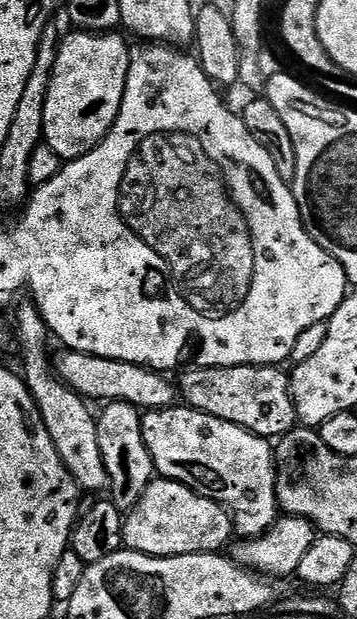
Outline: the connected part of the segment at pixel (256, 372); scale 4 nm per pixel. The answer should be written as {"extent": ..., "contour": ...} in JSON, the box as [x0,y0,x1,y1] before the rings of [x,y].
{"extent":[179,364,298,438],"contour":[[[240,364],[230,368],[195,368],[180,373],[179,396],[190,408],[206,412],[223,422],[231,422],[235,426],[245,428],[256,436],[280,438],[298,427],[297,411],[293,401],[293,385],[288,371],[281,366],[267,364]]]}

